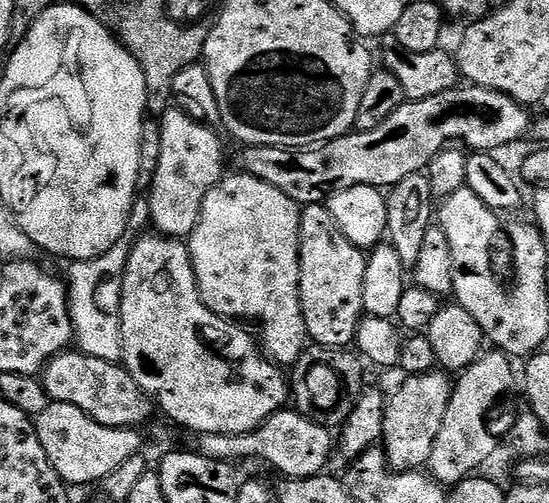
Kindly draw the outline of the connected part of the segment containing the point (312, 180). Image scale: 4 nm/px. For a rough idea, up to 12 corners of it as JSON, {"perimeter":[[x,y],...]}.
{"perimeter":[[456,86],[310,150],[252,144],[235,164],[297,205],[389,190],[456,142],[524,139],[530,111]]}

